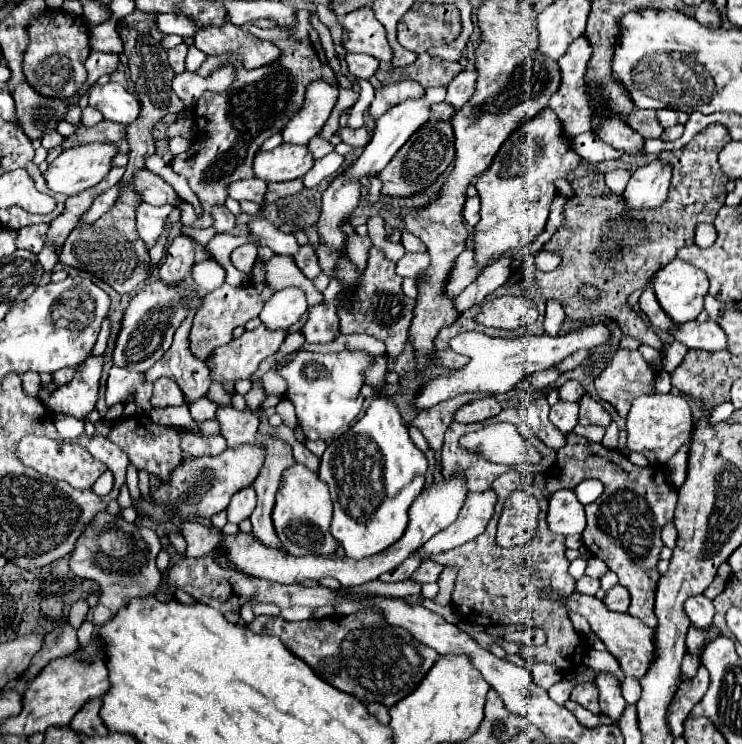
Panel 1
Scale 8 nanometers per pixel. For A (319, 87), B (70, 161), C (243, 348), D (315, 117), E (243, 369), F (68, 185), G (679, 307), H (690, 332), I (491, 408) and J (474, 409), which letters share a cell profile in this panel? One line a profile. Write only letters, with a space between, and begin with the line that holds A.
A D
B F
C E
G
H
I J

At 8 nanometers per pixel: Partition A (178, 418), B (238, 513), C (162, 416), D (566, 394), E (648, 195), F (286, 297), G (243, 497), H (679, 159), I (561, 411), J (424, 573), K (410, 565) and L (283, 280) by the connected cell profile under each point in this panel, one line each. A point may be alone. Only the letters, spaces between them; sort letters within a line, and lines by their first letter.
A C
B G
D
E
F
H
I
J
K
L

